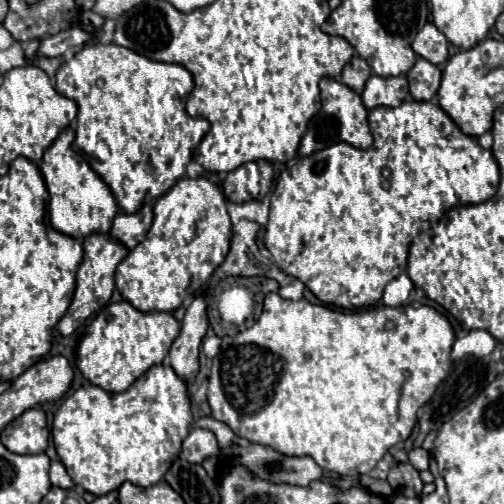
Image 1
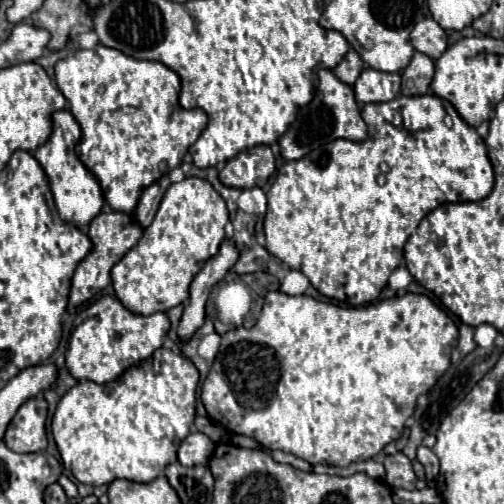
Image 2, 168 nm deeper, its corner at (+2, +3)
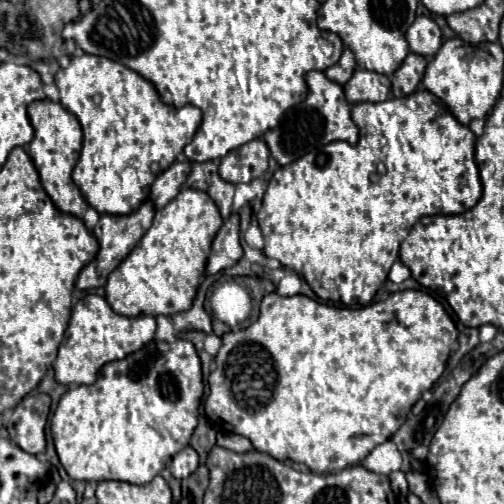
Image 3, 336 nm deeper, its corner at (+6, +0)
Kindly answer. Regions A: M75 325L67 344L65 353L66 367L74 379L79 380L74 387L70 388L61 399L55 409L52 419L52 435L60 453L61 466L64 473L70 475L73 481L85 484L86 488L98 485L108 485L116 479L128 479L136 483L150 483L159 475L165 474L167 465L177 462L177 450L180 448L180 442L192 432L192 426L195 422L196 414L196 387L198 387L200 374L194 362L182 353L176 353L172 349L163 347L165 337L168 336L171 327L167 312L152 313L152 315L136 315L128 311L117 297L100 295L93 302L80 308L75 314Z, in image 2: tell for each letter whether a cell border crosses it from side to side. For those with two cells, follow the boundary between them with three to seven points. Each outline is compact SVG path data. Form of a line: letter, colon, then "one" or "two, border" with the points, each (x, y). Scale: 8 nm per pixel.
A: two, border (162, 347), (156, 348), (137, 364), (128, 366), (108, 382), (79, 380)

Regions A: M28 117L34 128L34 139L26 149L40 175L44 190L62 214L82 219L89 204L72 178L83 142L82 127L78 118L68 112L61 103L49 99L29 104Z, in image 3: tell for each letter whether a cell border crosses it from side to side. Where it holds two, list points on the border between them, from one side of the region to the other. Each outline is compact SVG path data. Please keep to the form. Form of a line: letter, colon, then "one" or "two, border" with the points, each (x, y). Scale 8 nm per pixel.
A: one

